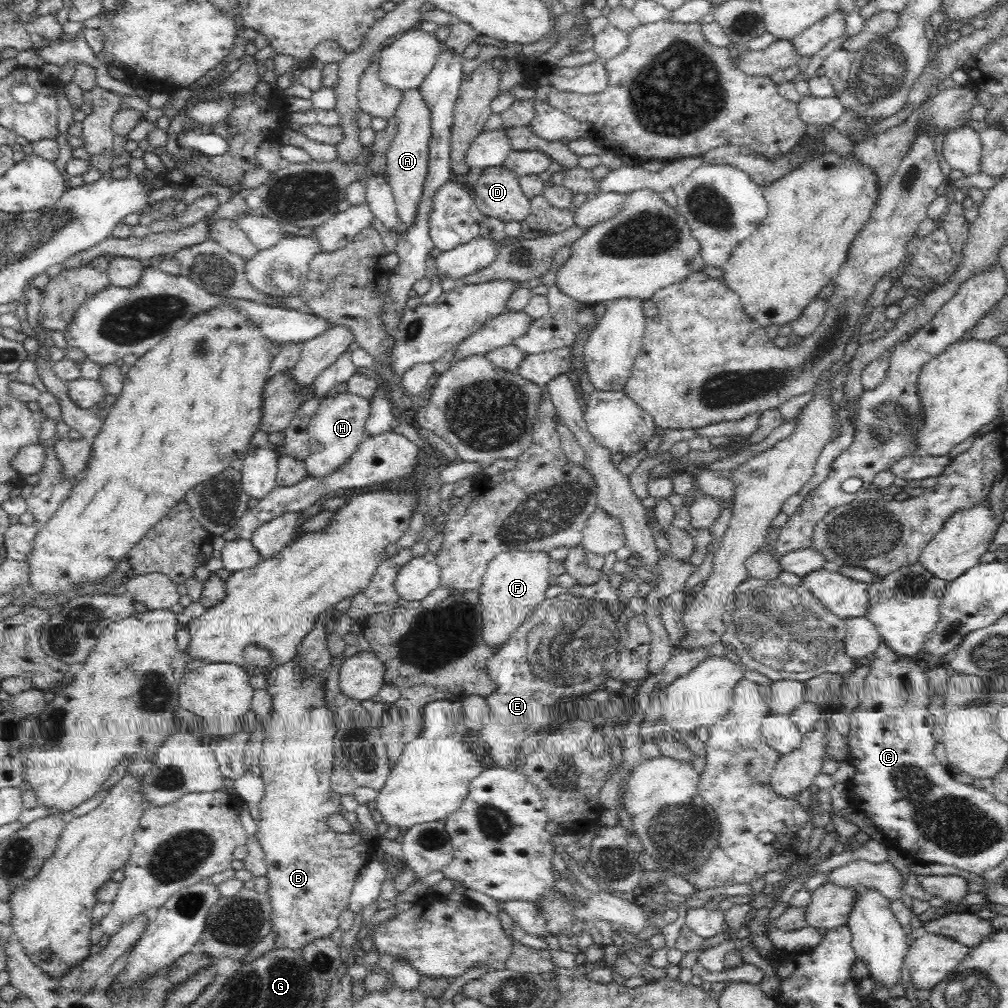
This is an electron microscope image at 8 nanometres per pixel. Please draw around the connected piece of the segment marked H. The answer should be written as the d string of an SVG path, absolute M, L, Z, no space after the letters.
M348 390L323 399L308 426L310 456L305 460L308 476L326 476L349 459L363 439L364 427L370 412L369 400Z

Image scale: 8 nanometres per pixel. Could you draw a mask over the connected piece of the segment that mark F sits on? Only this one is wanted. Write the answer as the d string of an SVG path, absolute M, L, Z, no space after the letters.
M520 549L496 554L488 563L478 591L483 609L483 640L491 649L498 650L528 618L528 614L532 614L534 608L546 599L544 592L549 587L550 562L549 551Z

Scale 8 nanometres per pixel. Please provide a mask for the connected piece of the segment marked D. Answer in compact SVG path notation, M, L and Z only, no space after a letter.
M502 165L482 169L480 178L472 188L472 194L476 209L486 219L496 218L506 224L522 222L530 214L531 201L522 193L518 177Z

